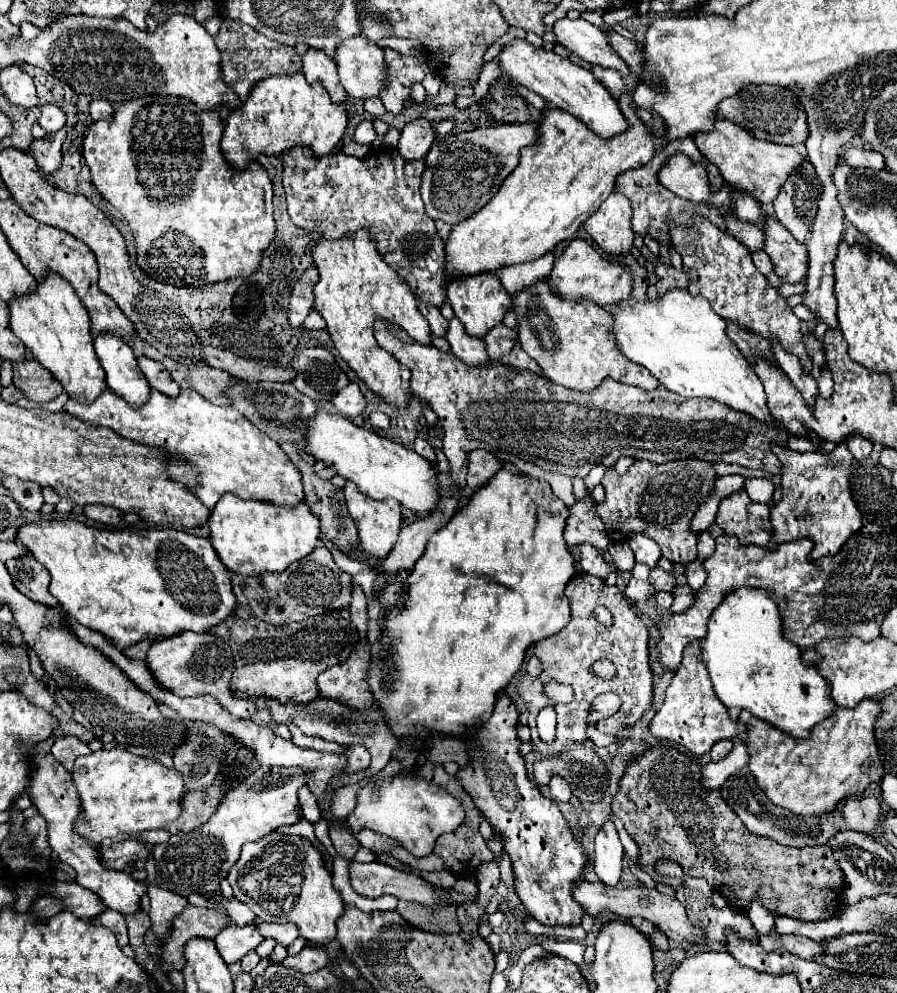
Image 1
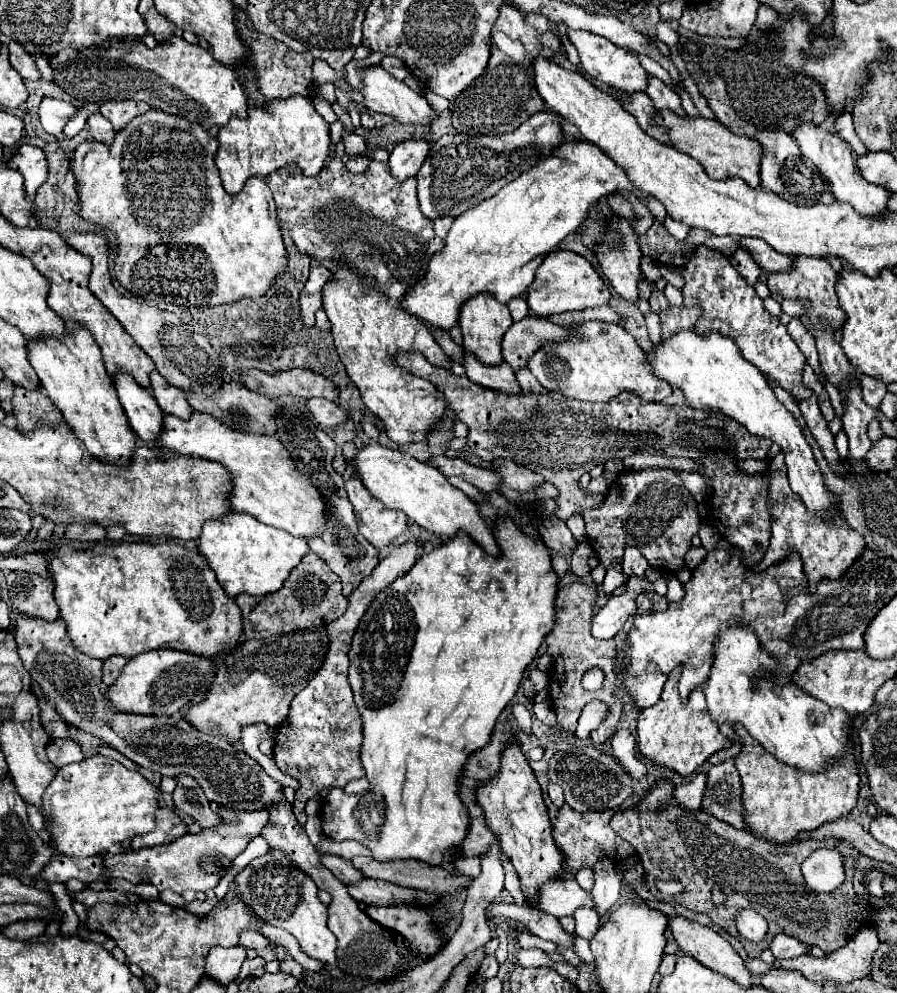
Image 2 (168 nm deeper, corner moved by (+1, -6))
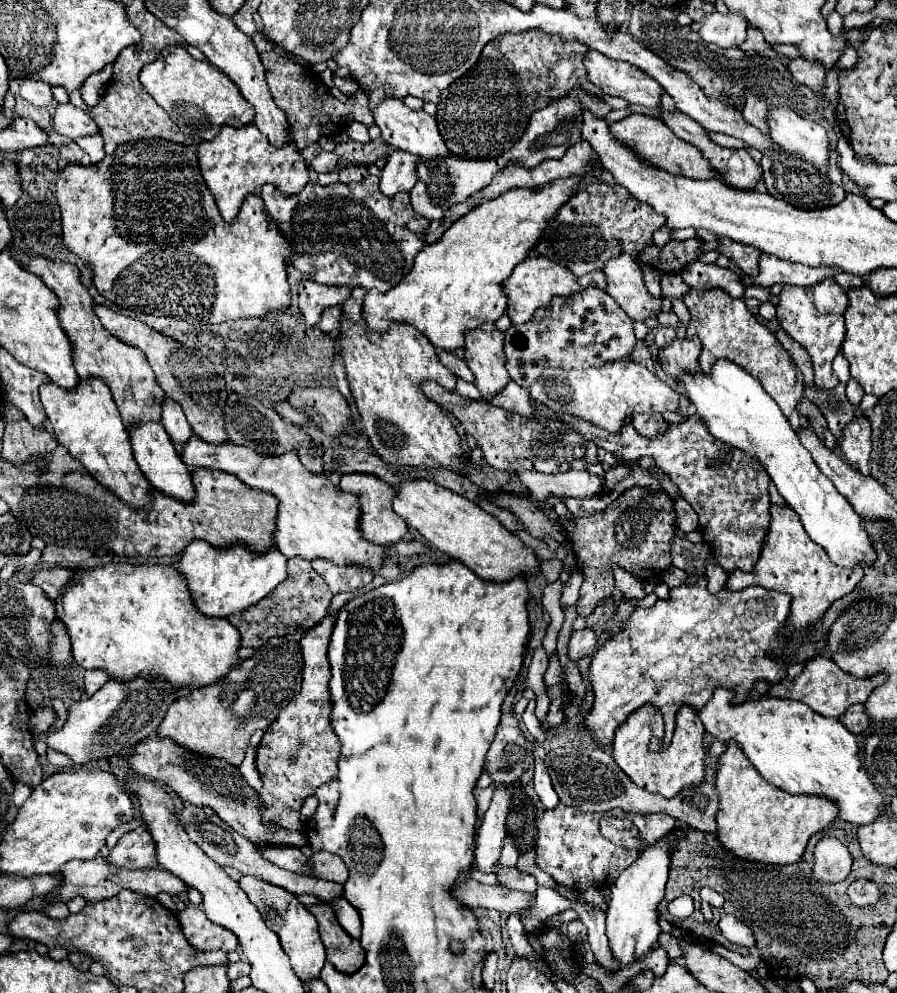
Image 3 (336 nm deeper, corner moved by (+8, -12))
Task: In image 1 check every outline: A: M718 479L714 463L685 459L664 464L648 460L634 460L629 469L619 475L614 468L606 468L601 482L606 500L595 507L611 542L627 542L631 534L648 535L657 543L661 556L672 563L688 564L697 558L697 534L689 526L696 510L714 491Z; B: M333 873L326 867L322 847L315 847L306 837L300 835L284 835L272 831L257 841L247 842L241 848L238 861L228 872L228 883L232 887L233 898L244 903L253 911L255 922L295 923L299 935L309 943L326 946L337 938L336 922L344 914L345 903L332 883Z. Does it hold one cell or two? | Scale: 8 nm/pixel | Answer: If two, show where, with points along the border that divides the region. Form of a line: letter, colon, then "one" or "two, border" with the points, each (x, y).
A: one
B: one

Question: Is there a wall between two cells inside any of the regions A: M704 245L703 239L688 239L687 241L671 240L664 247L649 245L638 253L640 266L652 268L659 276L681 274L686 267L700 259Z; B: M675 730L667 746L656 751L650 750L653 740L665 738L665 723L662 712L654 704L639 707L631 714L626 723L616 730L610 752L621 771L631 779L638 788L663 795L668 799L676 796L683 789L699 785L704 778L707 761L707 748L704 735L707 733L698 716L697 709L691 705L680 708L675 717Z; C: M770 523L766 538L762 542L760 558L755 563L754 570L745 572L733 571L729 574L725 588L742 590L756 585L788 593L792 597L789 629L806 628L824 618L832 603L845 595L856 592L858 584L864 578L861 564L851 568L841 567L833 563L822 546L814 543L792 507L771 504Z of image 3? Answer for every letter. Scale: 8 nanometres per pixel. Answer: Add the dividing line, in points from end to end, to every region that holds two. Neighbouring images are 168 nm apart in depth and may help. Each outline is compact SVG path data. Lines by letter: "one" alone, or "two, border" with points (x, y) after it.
A: one
B: one
C: one

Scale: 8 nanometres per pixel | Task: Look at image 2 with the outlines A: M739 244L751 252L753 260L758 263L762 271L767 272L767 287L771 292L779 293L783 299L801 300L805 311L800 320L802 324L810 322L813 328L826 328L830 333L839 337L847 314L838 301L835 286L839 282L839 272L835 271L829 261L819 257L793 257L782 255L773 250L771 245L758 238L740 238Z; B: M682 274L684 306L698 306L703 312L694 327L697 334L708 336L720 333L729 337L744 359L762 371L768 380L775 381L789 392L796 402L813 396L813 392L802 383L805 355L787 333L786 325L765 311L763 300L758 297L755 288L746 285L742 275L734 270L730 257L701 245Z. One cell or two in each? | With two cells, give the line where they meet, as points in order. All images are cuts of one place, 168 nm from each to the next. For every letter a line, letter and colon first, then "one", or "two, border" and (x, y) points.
A: two, border (792, 258), (791, 270), (789, 272), (770, 272), (768, 274)
B: one

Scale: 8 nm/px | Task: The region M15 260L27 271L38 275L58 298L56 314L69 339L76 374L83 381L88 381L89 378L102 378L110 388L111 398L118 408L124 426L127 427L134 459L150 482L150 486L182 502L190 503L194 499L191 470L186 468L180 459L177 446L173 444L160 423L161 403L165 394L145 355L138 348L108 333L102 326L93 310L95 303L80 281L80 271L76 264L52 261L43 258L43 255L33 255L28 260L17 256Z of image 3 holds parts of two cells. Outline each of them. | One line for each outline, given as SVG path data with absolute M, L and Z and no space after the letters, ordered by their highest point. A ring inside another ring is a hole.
M33 255L28 260L17 256L15 260L27 271L38 275L58 298L57 318L69 339L72 362L79 378L83 381L88 381L89 378L102 378L110 388L111 398L125 427L130 428L133 424L144 421L160 422L161 403L165 394L158 384L154 371L142 351L120 341L102 326L93 310L95 303L80 281L80 271L76 264L52 261L43 258L43 255Z
M137 422L127 428L134 459L140 467L142 474L154 486L157 491L162 491L182 502L190 503L194 499L194 485L191 478L191 470L186 468L180 459L179 450L170 436L166 433L160 422Z

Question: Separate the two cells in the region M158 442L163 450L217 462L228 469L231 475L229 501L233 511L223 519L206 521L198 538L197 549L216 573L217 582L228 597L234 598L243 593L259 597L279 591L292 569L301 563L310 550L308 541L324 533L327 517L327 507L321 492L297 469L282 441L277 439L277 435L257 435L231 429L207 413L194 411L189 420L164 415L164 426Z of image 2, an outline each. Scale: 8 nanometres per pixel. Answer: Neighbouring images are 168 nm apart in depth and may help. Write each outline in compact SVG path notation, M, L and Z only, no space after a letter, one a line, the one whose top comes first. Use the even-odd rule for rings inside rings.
M194 411L189 420L164 415L160 440L163 450L217 462L228 469L232 489L229 501L237 513L247 513L264 525L285 531L307 542L324 533L327 507L321 492L297 469L295 461L276 436L234 430L207 413Z
M233 510L223 519L206 521L198 538L197 550L216 573L221 588L228 597L234 598L243 593L259 597L279 591L310 547L302 537L297 538L264 525L247 513Z

